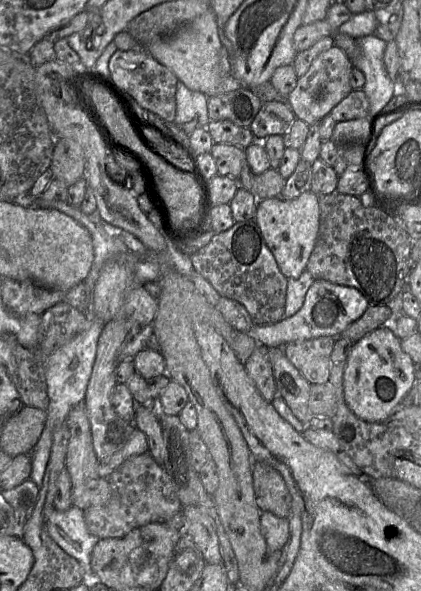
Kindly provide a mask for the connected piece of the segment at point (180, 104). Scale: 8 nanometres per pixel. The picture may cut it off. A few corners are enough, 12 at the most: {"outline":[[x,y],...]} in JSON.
{"outline":[[178,79],[175,124],[210,122],[206,95]]}

